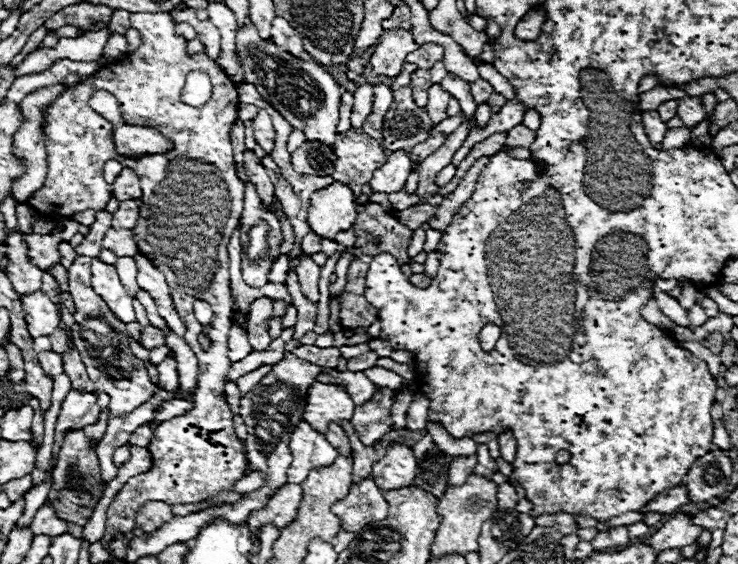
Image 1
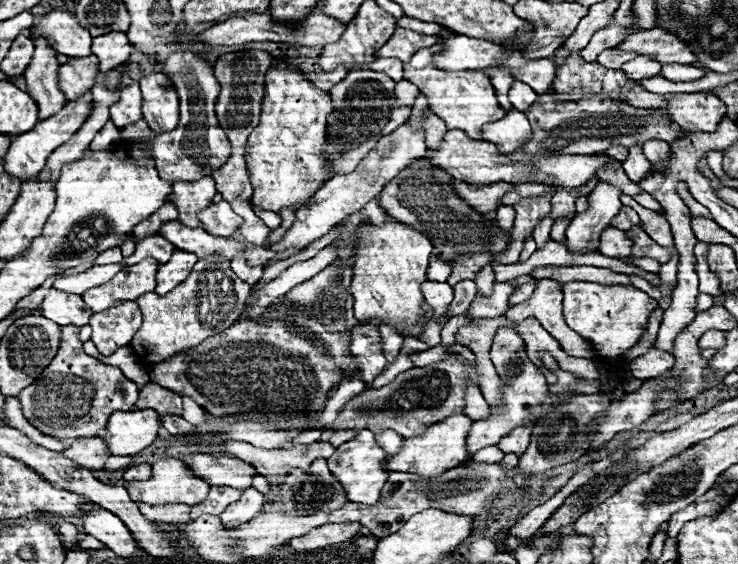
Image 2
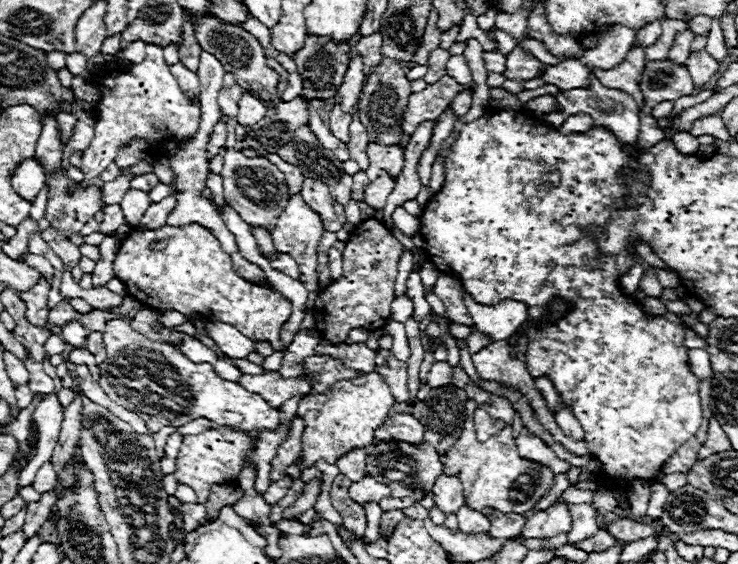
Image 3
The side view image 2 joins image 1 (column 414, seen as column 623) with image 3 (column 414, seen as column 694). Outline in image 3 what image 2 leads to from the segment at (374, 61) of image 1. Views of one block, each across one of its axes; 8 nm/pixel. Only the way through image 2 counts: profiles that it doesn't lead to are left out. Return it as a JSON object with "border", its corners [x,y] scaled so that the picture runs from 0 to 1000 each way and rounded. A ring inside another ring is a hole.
{"border":[[[585,18],[583,21],[583,32],[580,32],[580,43],[577,43],[577,57],[572,64],[572,78],[566,83],[566,92],[561,99],[558,110],[569,117],[579,117],[583,92],[591,89],[596,82],[596,64],[599,64],[599,53],[593,50],[593,21]]]}

